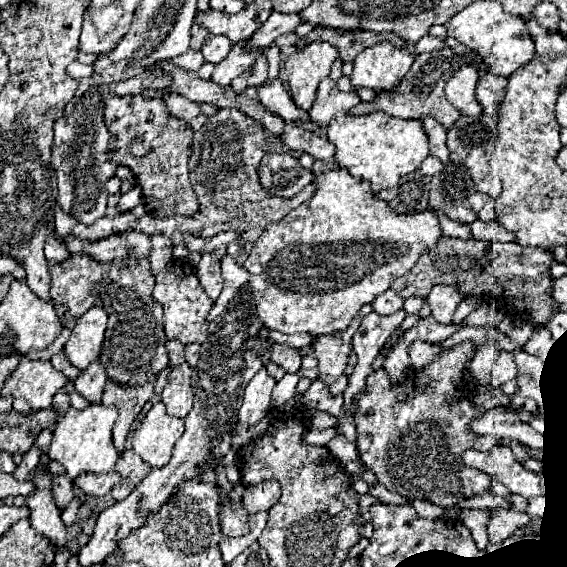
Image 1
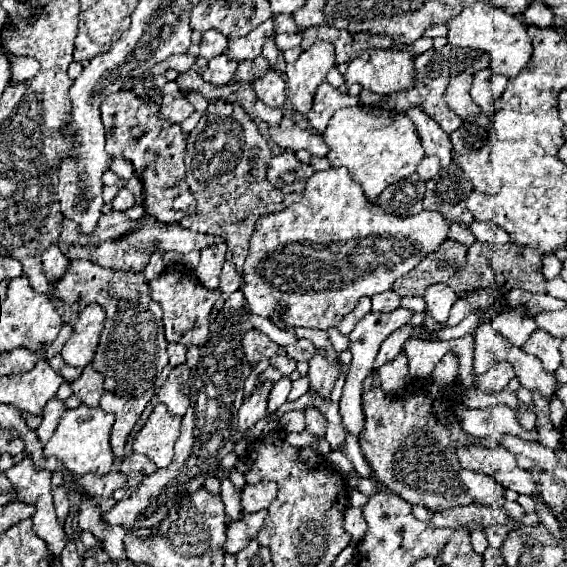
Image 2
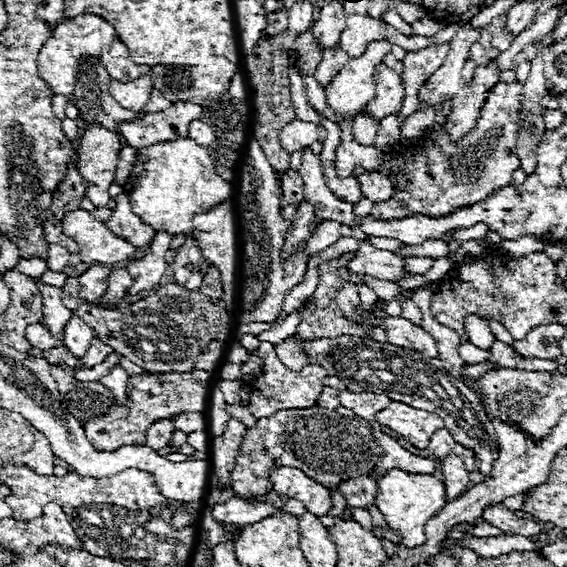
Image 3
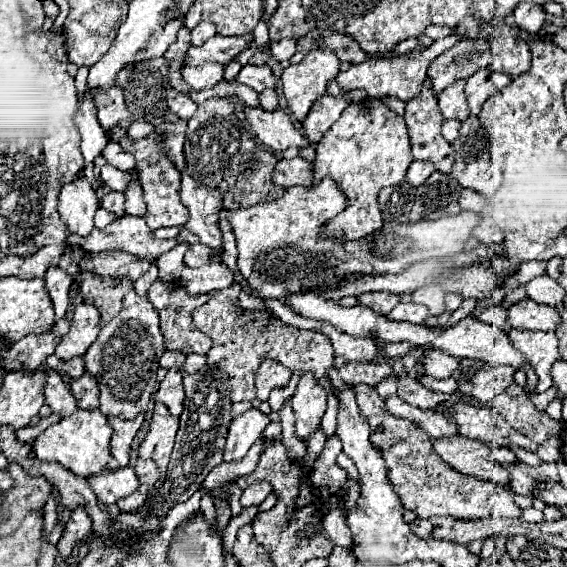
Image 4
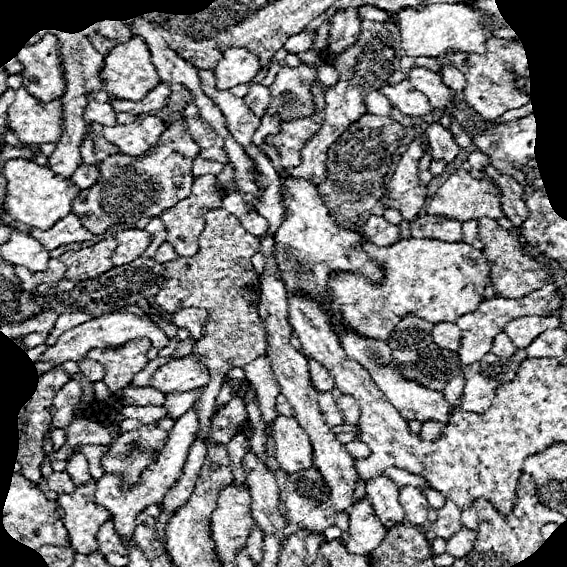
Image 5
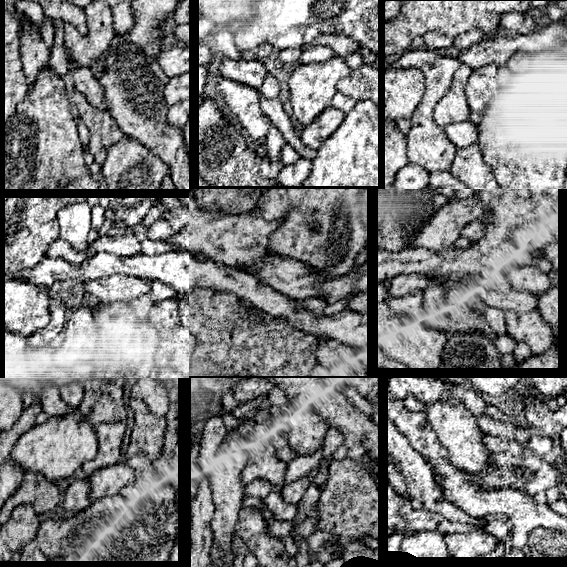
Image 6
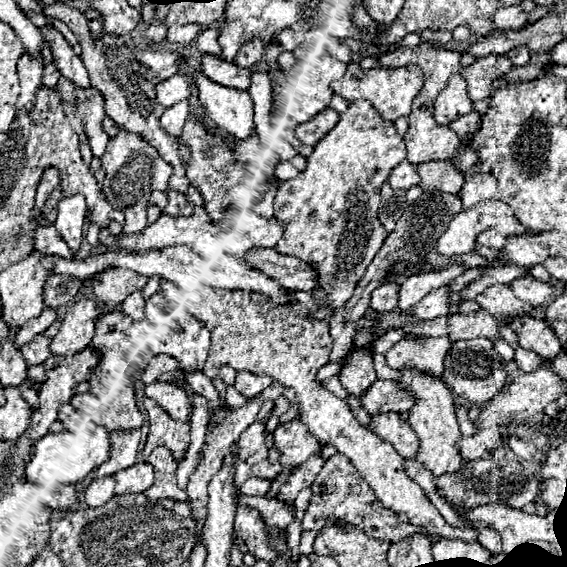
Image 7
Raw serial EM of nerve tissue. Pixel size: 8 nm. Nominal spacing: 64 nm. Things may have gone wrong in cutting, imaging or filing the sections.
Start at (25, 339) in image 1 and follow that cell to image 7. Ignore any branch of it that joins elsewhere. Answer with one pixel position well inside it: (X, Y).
(20, 287)

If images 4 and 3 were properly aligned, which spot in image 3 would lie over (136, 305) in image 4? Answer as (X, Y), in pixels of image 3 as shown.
(274, 432)

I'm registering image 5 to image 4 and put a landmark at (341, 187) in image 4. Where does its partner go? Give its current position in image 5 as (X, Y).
(396, 281)

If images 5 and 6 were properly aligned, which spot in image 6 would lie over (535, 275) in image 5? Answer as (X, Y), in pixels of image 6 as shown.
(412, 69)

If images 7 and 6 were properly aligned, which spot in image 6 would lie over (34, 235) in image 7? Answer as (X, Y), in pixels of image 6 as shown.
(37, 242)

